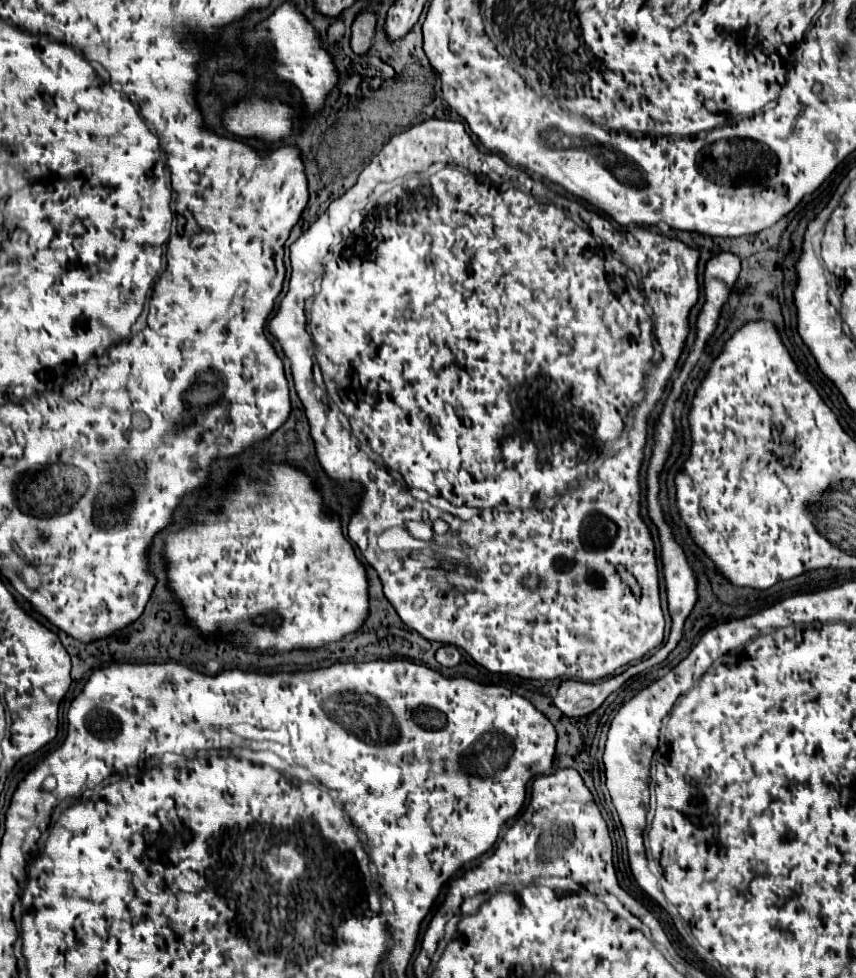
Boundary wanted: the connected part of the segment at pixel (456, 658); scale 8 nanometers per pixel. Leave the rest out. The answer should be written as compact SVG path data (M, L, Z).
M442 646L442 648L438 648L438 652L436 652L436 660L438 660L442 666L452 668L452 666L456 666L456 664L460 662L460 650L458 650L456 646Z

